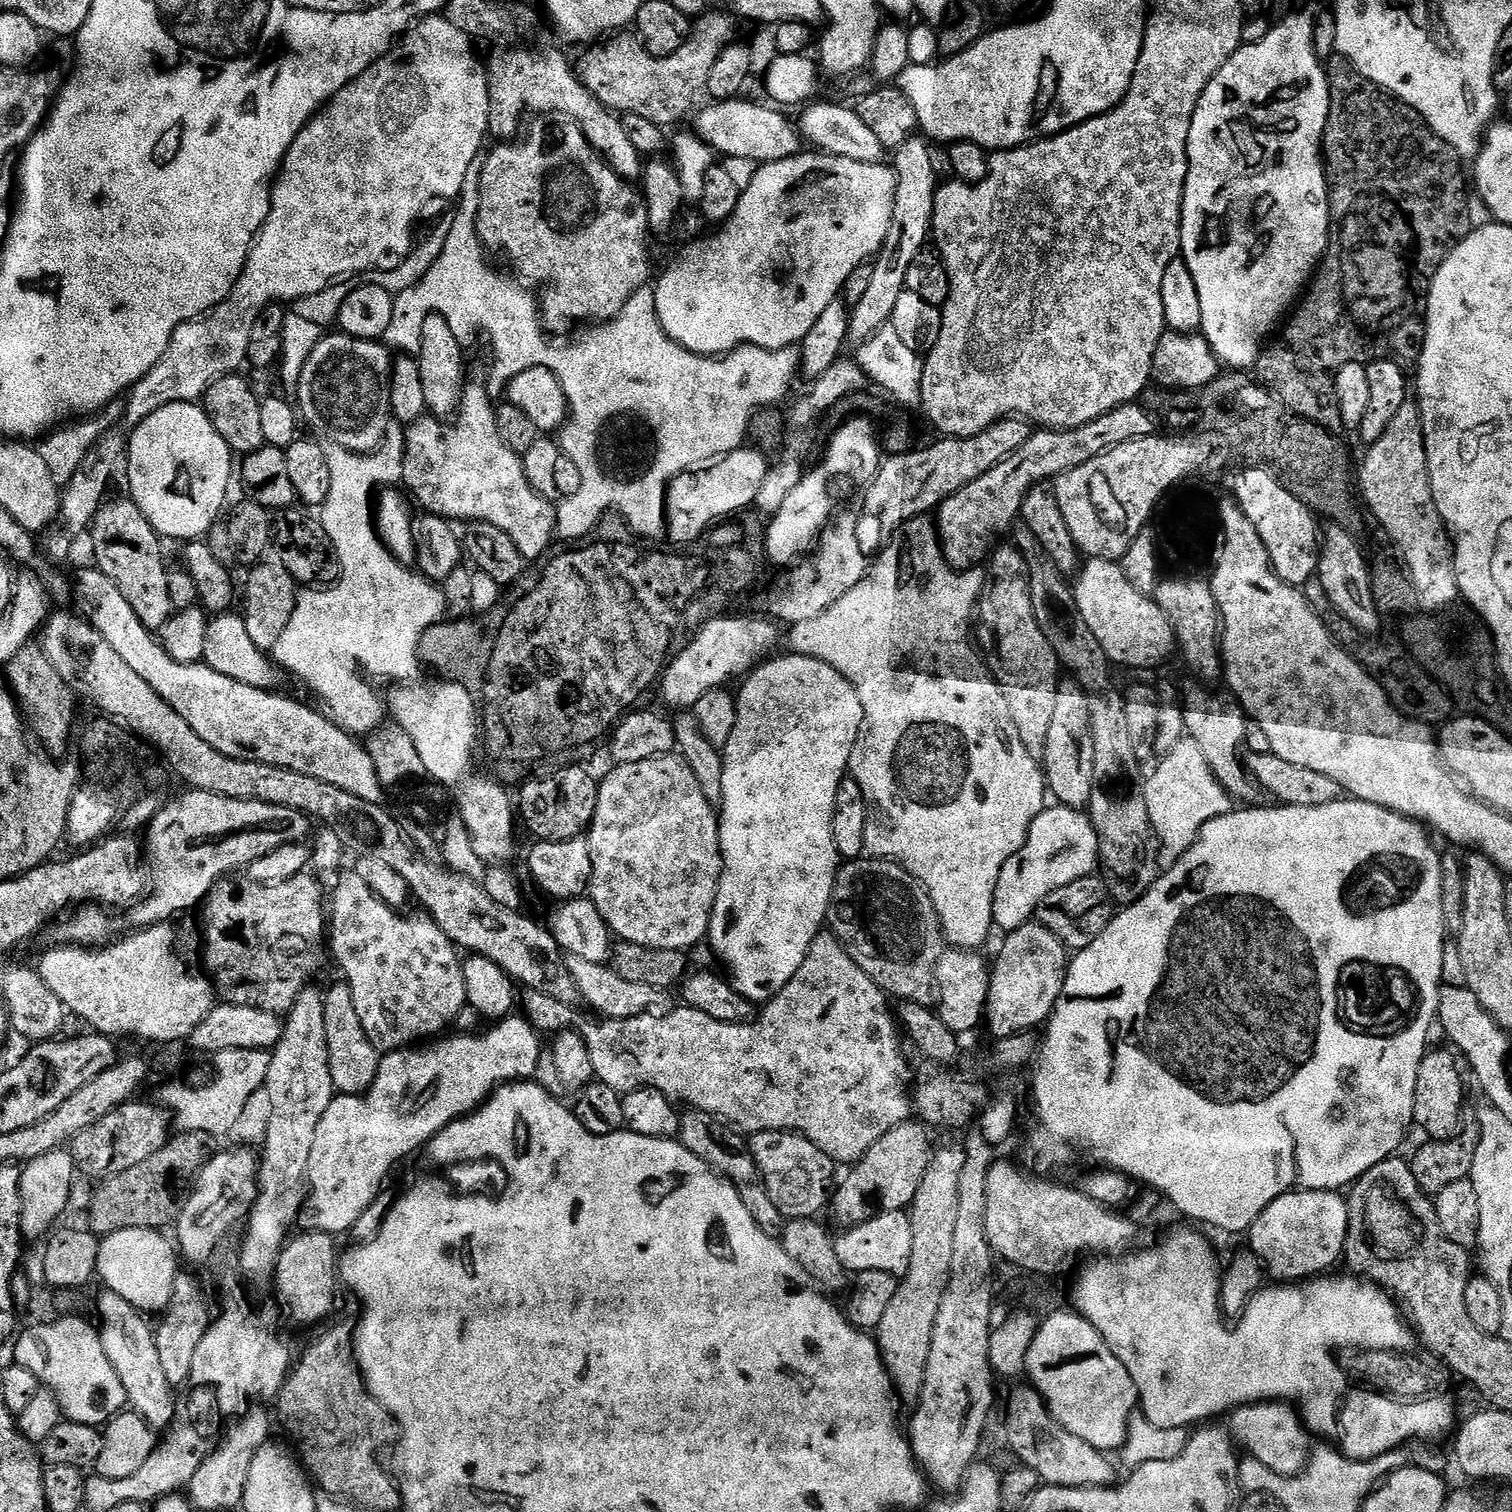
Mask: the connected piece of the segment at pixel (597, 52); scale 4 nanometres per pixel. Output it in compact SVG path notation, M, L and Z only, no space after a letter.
M708 10L695 17L692 37L688 36L678 51L669 57L652 56L635 35L609 35L585 47L588 49L580 60L580 68L578 64L580 80L586 90L612 112L638 114L638 118L646 118L661 126L676 124L688 111L693 111L696 95L707 89L710 70L714 62L718 62L718 54L737 39L737 21L727 14Z

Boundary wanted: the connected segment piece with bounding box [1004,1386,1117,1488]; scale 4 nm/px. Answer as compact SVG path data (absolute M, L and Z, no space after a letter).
M1033 1387L1012 1388L1008 1392L1008 1405L1004 1408L1004 1436L1008 1439L1008 1448L1017 1456L1019 1463L1025 1468L1034 1470L1038 1478L1049 1488L1107 1488L1117 1479L1117 1465L1111 1464L1109 1457L1099 1452L1090 1442L1070 1434L1056 1419L1048 1413L1048 1405L1044 1398Z

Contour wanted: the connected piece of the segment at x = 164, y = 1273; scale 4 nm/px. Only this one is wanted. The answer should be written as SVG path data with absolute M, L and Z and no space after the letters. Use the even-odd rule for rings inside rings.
M151 1226L135 1229L135 1232L124 1228L112 1236L103 1237L98 1250L96 1276L104 1279L103 1287L107 1291L118 1294L118 1298L126 1298L126 1302L130 1302L141 1312L163 1313L170 1302L170 1294L178 1275L178 1252L173 1241L169 1237L168 1240L159 1236ZM132 1236L136 1236L136 1240L132 1240Z

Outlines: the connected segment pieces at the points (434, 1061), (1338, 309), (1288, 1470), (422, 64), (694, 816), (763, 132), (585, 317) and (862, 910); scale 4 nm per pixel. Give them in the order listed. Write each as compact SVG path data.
M509 1015L507 1018L493 1023L489 1028L492 1028L489 1032L481 1031L479 1034L452 1034L449 1040L440 1040L437 1044L430 1044L434 1042L425 1043L425 1048L418 1048L420 1046L407 1046L401 1048L399 1051L387 1053L387 1055L381 1059L378 1074L367 1092L358 1096L337 1095L330 1102L330 1106L326 1106L326 1114L322 1114L322 1122L318 1122L318 1130L314 1130L314 1146L310 1146L310 1162L308 1163L308 1199L304 1202L304 1208L300 1212L298 1221L299 1227L303 1229L303 1231L325 1232L334 1237L339 1237L341 1235L340 1232L351 1233L356 1227L358 1218L362 1218L362 1214L366 1214L368 1207L376 1201L376 1197L381 1195L383 1188L380 1187L383 1186L384 1179L387 1178L392 1167L394 1167L399 1160L406 1159L411 1152L416 1152L419 1148L421 1151L421 1149L427 1145L428 1141L431 1140L432 1136L438 1134L438 1130L442 1130L451 1120L459 1120L460 1117L468 1115L469 1112L476 1111L476 1109L496 1091L499 1085L524 1082L529 1078L535 1077L536 1067L540 1061L540 1053L542 1051L542 1045L540 1045L541 1037L538 1035L536 1029L524 1019L523 1015Z
M1344 62L1339 63L1332 65L1329 63L1326 68L1328 89L1330 90L1330 114L1326 118L1322 155L1324 157L1324 176L1328 180L1328 250L1324 253L1323 260L1320 261L1295 309L1296 317L1294 317L1294 312L1291 319L1283 325L1284 333L1280 337L1277 335L1261 351L1254 365L1254 379L1261 388L1265 388L1266 391L1281 400L1296 416L1314 422L1333 434L1339 433L1342 428L1334 403L1334 382L1336 381L1334 373L1342 365L1355 364L1361 359L1360 340L1364 340L1364 352L1368 358L1377 356L1381 360L1394 360L1399 368L1405 370L1419 365L1420 349L1424 346L1426 305L1428 290L1432 287L1432 277L1440 269L1440 263L1448 257L1449 251L1455 248L1461 240L1465 240L1473 227L1472 220L1468 217L1468 192L1464 189L1464 176L1460 173L1462 160L1457 152L1429 130L1427 122L1420 117L1418 110L1414 110L1406 102L1396 99L1392 93L1384 91L1374 82L1367 80L1358 69Z
M1291 1403L1248 1404L1244 1408L1236 1409L1231 1420L1236 1428L1244 1424L1244 1444L1248 1447L1247 1455L1251 1459L1262 1462L1271 1472L1276 1472L1279 1476L1294 1476L1308 1463L1310 1433Z
M442 14L425 16L419 22L413 24L407 32L399 37L395 47L385 51L384 55L374 61L361 76L351 80L337 96L333 96L294 138L294 142L289 146L288 152L284 156L284 163L272 184L270 214L259 232L256 233L256 240L252 243L252 249L248 252L248 258L244 262L244 269L238 278L238 282L229 290L222 303L214 306L212 311L204 313L199 320L188 320L174 330L174 334L170 338L170 346L166 346L166 354L162 354L162 358L150 370L150 374L143 376L127 393L126 401L128 400L128 405L124 408L125 429L137 428L143 420L150 418L150 414L154 414L154 410L162 410L162 406L190 404L199 401L205 390L218 378L239 373L240 367L245 367L248 358L250 326L254 326L261 310L267 304L291 302L303 296L318 294L322 290L326 290L329 284L339 281L341 279L339 276L352 276L355 272L367 273L369 269L376 266L376 263L383 256L392 255L396 256L395 258L407 256L414 247L412 227L415 226L420 211L431 200L455 201L459 197L462 182L466 182L466 170L470 170L470 162L474 162L481 155L480 147L483 146L484 140L486 141L488 136L489 118L488 73L471 38L462 30L458 30L458 26L450 26L450 22Z
M679 754L648 757L645 761L629 764L616 764L613 769L605 780L599 781L598 806L594 810L592 826L586 833L592 863L590 898L594 906L598 906L598 914L602 914L602 918L608 924L608 931L613 937L626 943L637 943L638 946L654 947L658 950L691 950L708 935L710 918L718 894L718 882L724 869L724 863L720 857L720 821L717 809L706 798L706 794L702 794L702 786L698 786L698 778L694 778L694 770L686 766L686 762Z
M737 98L708 102L708 105L697 111L694 132L704 144L711 146L713 153L721 157L736 159L753 159L759 165L773 164L791 156L799 156L802 152L802 137L797 125L783 116L781 109L767 103L755 104L752 100Z
M533 120L536 121L532 125L529 123L519 138L497 143L497 148L483 157L476 234L489 253L501 252L508 259L517 277L544 280L542 324L549 333L568 332L575 324L613 320L632 295L649 283L648 275L652 272L652 252L648 249L650 231L643 195L605 164L604 157L590 146L582 130L571 120Z
M861 858L841 863L840 871L837 872L836 881L834 882L832 901L828 907L826 924L831 932L840 939L842 946L846 950L846 954L850 954L850 958L854 958L854 962L858 962L858 966L862 966L862 970L866 970L866 974L870 974L873 982L889 997L897 996L897 1001L900 1002L924 1002L933 995L936 963L946 944L944 931L940 925L938 910L934 906L930 894L925 890L924 885L921 884L919 880L915 880L914 877L906 871L903 864L897 864L896 861L891 858Z

